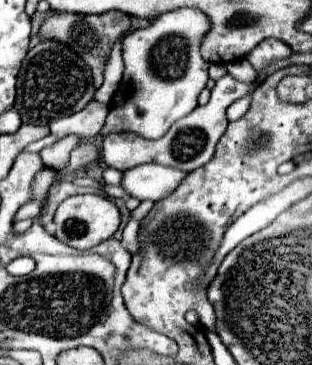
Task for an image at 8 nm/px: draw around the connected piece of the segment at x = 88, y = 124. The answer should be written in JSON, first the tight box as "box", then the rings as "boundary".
{"box":[49,101,109,139],"boundary":[[[91,101],[83,111],[53,121],[49,125],[49,129],[51,129],[51,135],[55,135],[59,139],[69,135],[69,133],[75,133],[75,135],[81,135],[81,137],[93,137],[105,125],[107,113],[109,113],[107,105]]]}

